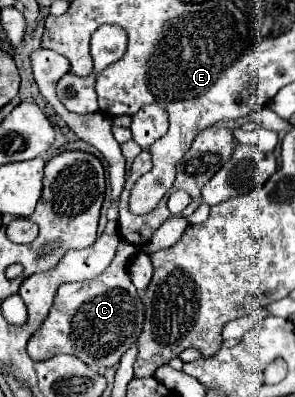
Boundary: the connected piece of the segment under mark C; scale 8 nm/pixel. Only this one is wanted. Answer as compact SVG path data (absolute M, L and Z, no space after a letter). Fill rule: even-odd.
M121 240L113 262L101 276L59 286L47 320L27 344L31 360L47 360L53 354L71 354L97 368L109 368L119 362L125 350L137 342L145 318L145 308L127 274L127 264L135 254L137 248L127 244L127 240Z

